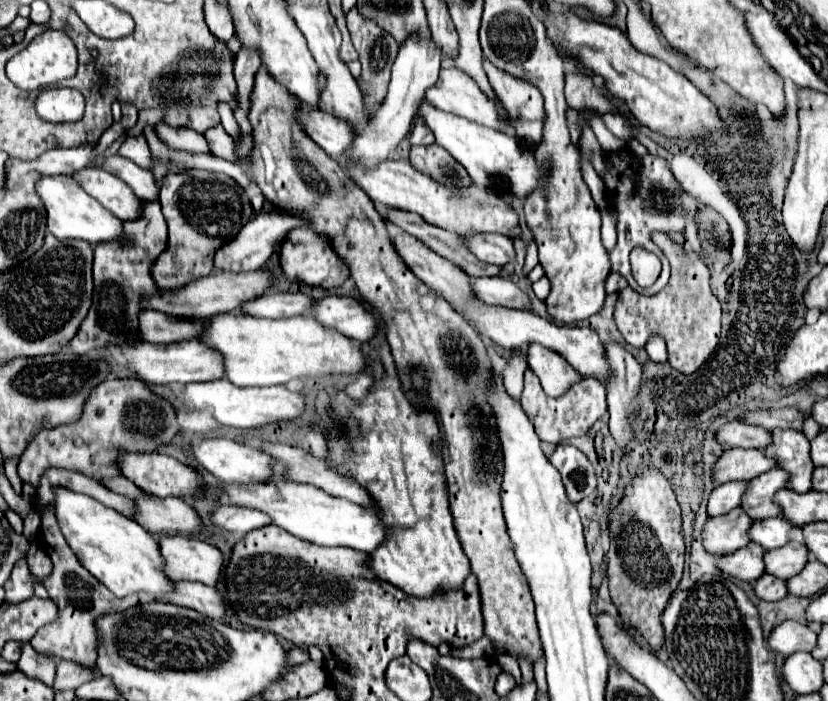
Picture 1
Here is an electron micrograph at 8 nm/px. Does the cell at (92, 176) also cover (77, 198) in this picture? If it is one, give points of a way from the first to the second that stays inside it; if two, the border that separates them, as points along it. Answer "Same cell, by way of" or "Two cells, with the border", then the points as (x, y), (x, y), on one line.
Two cells, with the border (71, 175), (92, 198), (95, 198), (106, 210), (109, 210), (116, 218), (123, 221)

